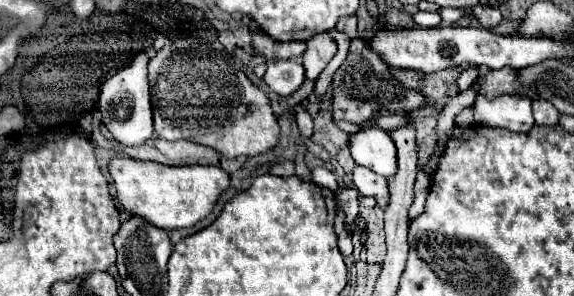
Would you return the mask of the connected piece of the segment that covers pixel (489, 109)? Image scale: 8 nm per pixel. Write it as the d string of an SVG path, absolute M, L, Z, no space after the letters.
M479 96L473 108L475 108L475 122L481 126L507 128L523 134L531 132L531 128L535 126L529 98L499 96L495 100L487 100Z

